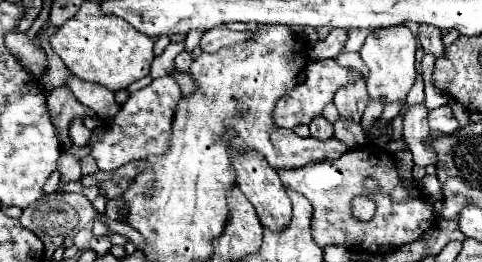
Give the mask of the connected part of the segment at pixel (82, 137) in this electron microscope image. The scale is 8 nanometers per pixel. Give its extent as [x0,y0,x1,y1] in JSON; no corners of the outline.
[69,118,92,146]

